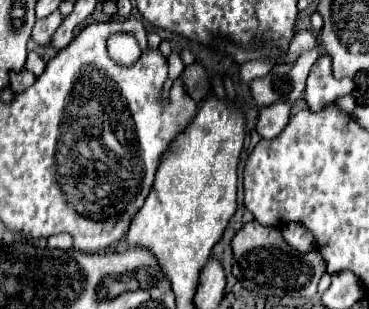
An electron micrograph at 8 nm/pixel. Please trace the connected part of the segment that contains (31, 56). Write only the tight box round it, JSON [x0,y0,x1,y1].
[26,52,44,76]

